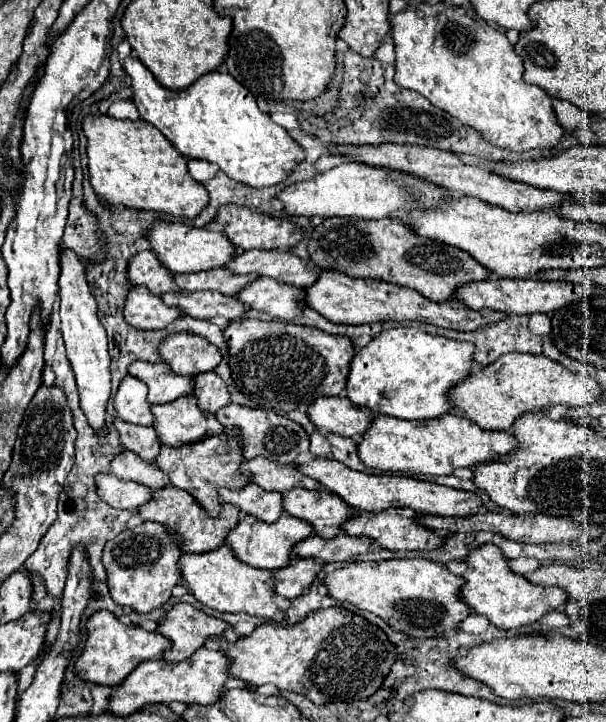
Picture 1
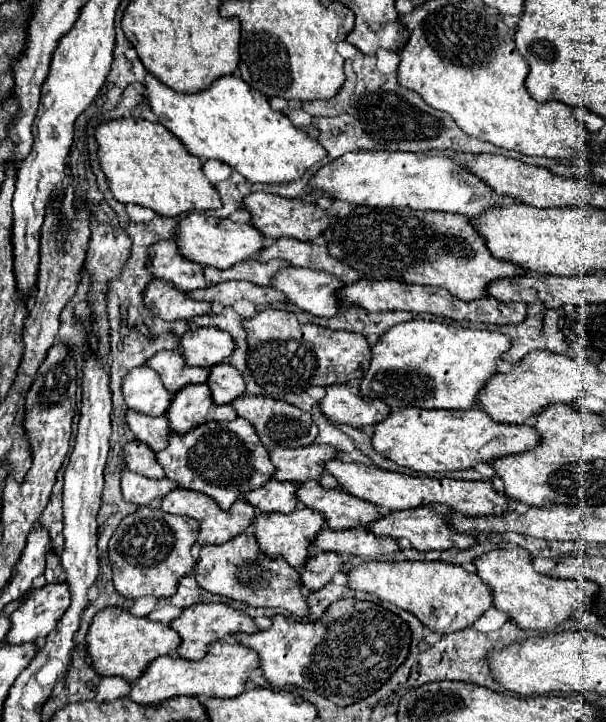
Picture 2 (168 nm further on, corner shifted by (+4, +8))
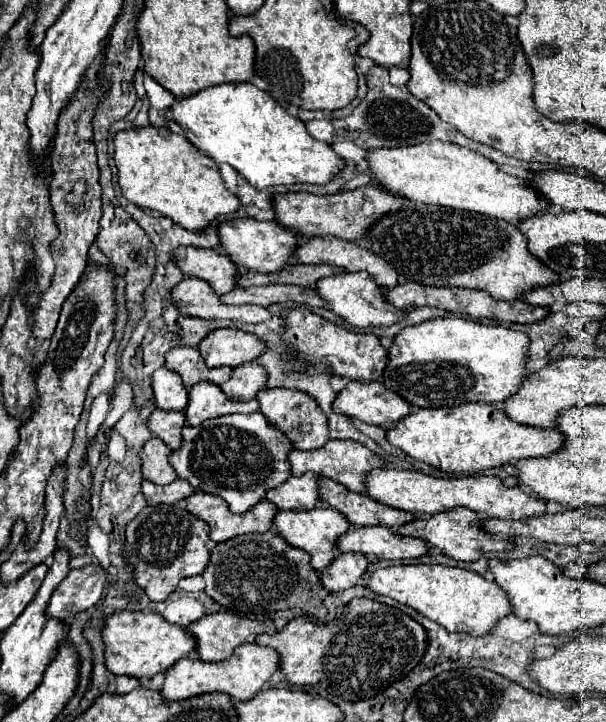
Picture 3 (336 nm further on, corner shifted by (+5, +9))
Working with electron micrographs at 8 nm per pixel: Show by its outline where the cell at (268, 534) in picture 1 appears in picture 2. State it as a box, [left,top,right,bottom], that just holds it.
[253,509,325,569]

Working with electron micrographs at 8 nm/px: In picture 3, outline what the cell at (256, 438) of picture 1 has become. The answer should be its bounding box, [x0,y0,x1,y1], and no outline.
[256,388,330,452]

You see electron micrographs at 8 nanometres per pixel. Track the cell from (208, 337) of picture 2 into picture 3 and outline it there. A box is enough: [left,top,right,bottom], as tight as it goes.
[198,330,266,366]

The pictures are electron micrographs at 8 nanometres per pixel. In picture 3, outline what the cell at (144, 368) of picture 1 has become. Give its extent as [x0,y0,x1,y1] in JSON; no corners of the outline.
[166,346,232,388]

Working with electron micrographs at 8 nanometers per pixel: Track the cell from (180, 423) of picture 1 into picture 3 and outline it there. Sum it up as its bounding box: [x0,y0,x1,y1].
[184,382,260,426]

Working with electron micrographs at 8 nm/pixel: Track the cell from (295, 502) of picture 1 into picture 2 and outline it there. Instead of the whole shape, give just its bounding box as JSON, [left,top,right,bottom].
[297,481,379,529]

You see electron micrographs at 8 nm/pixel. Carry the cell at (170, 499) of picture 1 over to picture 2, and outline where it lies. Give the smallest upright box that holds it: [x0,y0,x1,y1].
[159,487,257,545]

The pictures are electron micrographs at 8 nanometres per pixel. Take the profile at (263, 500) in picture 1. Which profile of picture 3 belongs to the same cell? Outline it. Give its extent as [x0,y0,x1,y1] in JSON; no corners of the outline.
[266,472,322,510]

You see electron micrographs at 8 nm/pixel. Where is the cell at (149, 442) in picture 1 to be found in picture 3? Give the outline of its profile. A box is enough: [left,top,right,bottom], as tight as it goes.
[148,410,186,450]

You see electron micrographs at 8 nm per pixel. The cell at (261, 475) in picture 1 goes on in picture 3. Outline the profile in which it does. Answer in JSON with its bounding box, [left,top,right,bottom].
[290,440,386,492]

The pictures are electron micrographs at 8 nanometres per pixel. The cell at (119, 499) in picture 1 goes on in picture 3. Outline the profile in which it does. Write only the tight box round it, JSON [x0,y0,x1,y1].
[142,480,194,504]

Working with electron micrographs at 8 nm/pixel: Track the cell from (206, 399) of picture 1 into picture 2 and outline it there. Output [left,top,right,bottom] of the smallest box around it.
[207,363,245,405]

